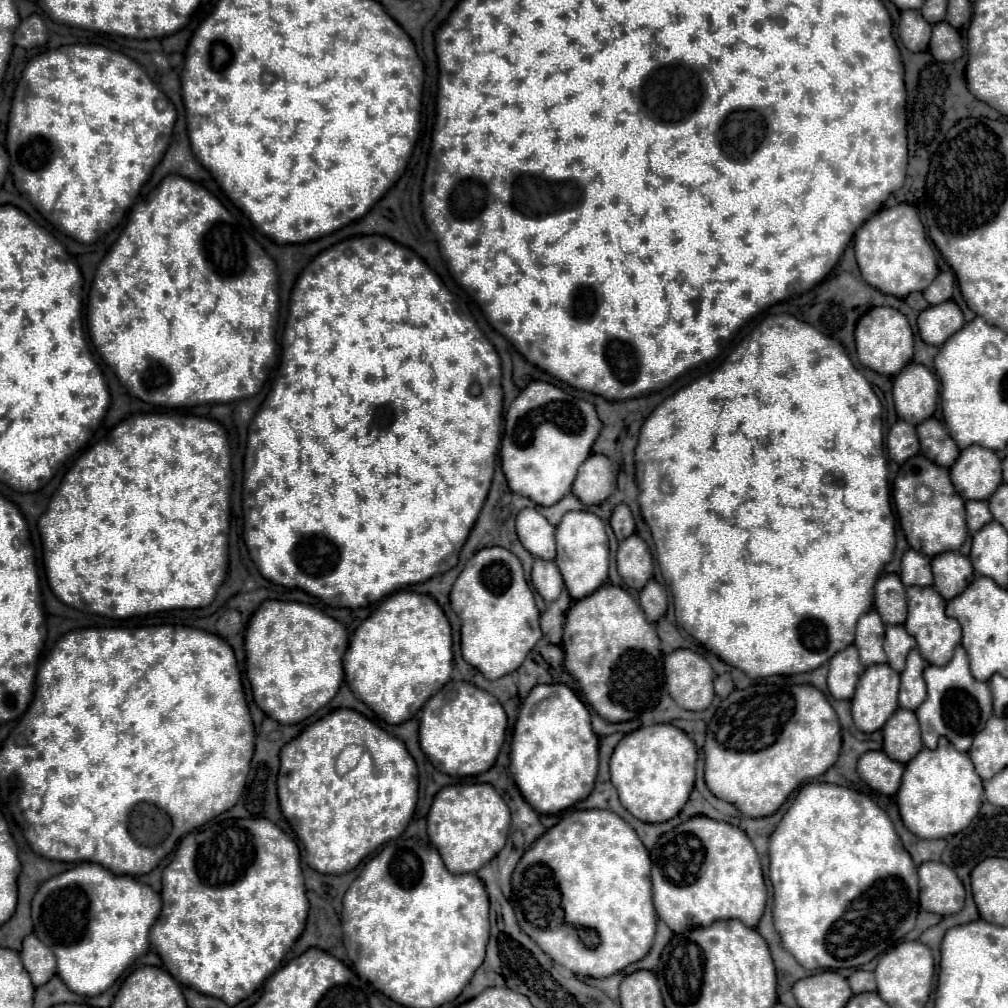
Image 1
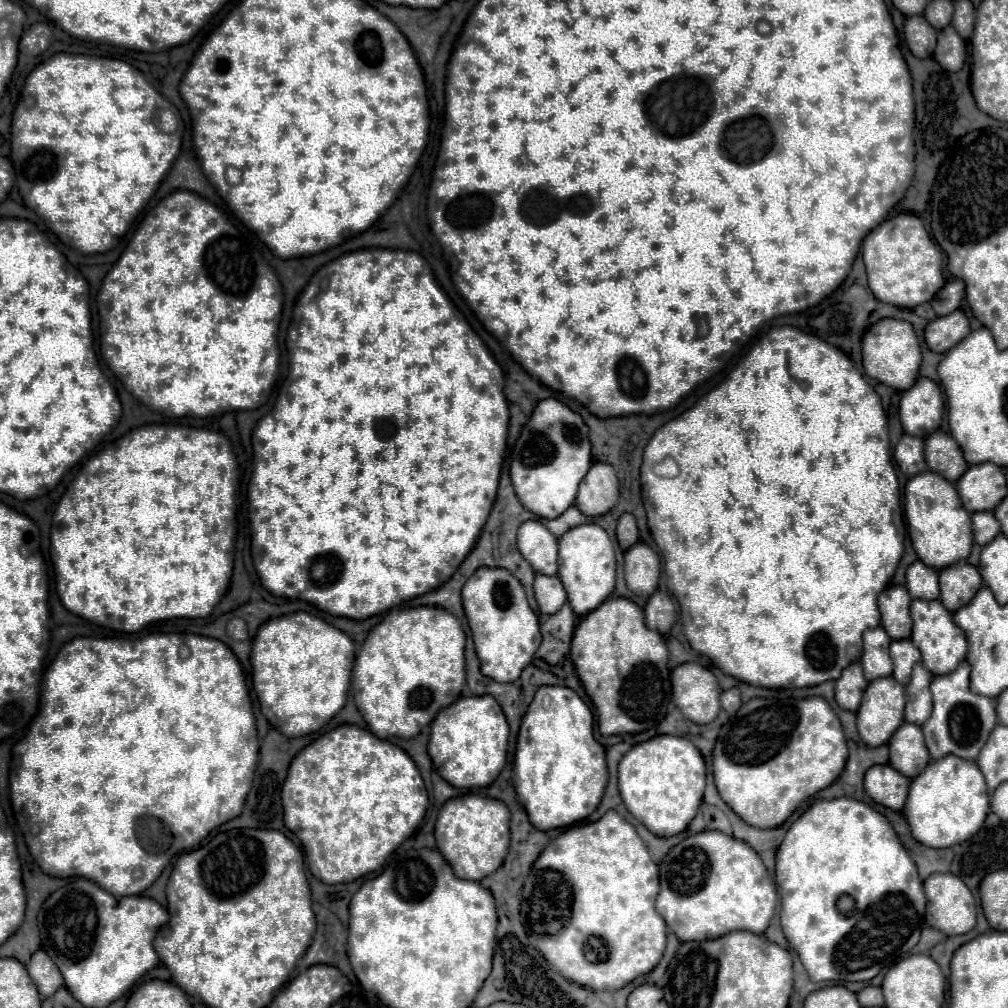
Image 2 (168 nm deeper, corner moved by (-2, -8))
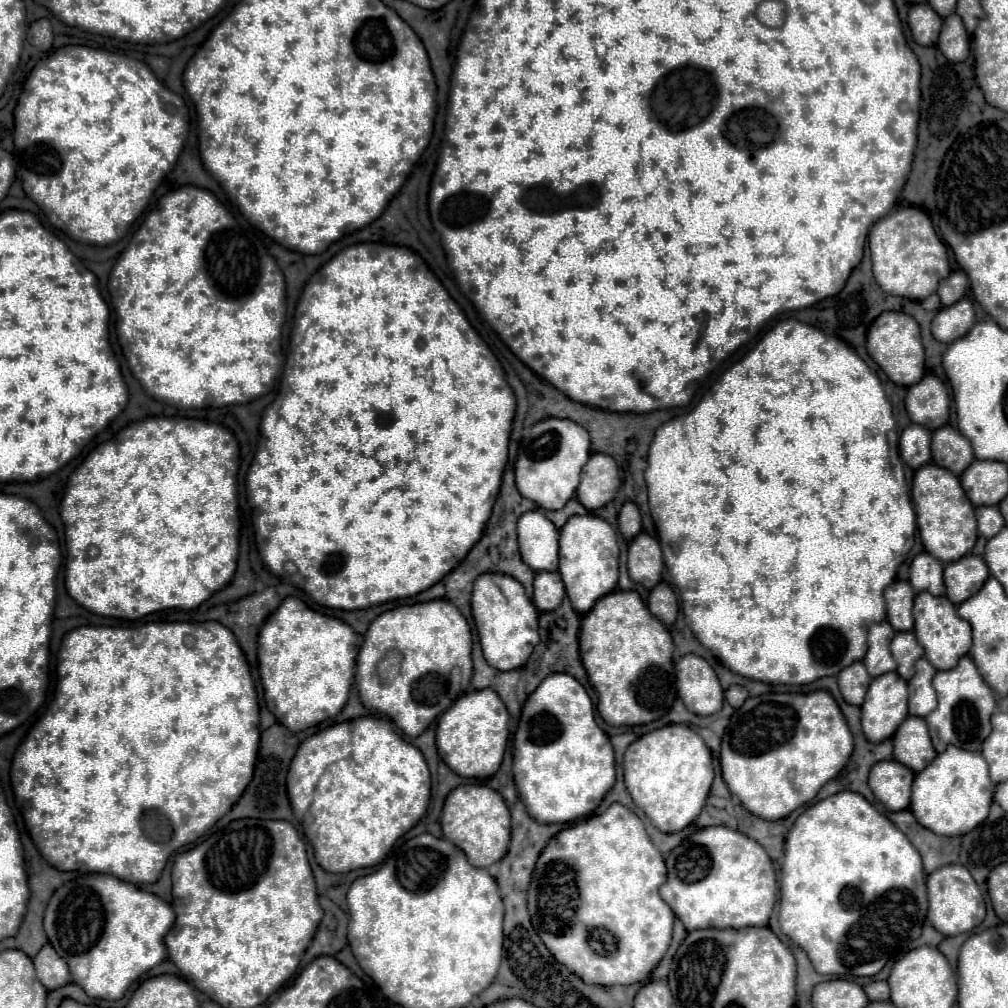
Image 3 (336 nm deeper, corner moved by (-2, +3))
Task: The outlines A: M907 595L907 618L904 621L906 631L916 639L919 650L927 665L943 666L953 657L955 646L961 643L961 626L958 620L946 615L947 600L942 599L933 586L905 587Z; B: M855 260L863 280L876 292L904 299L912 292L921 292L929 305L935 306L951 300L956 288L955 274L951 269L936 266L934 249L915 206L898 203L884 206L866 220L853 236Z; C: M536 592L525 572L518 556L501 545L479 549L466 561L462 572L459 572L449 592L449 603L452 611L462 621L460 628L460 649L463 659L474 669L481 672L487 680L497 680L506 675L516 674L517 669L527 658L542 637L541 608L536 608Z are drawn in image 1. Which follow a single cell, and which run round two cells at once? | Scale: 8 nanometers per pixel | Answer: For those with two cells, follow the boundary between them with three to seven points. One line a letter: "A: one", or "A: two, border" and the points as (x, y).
A: one
B: two, border (940, 268), (932, 280), (923, 292)
C: one

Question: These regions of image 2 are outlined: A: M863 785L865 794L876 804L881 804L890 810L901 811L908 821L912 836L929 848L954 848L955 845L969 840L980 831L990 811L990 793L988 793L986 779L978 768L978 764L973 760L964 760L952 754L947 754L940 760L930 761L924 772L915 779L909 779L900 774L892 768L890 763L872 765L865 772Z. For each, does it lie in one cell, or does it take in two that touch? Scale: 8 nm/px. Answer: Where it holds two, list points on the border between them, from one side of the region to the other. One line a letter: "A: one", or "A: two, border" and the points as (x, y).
A: two, border (911, 779), (907, 795), (902, 811)

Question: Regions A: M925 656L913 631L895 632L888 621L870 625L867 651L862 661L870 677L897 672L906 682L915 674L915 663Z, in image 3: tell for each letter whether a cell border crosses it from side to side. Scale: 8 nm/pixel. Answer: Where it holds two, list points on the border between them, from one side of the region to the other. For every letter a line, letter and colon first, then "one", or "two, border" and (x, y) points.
A: two, border (895, 632), (890, 641), (889, 648), (891, 656), (895, 660), (897, 671)

